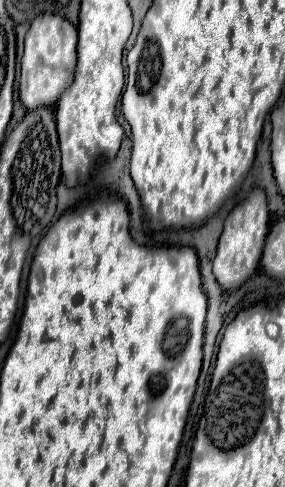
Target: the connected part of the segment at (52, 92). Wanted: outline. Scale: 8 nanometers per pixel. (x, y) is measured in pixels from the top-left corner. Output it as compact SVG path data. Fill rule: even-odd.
M39 14L25 36L25 52L21 58L19 98L27 110L55 106L59 96L71 86L77 66L77 28L59 14Z

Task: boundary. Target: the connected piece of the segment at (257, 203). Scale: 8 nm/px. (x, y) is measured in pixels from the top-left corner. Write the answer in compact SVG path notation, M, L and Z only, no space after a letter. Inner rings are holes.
M261 188L251 190L251 194L239 206L235 206L227 216L223 234L219 238L217 256L213 260L213 274L225 292L239 290L243 282L255 274L263 254L265 236L269 232L267 224L269 224L269 208L267 208L267 196Z

